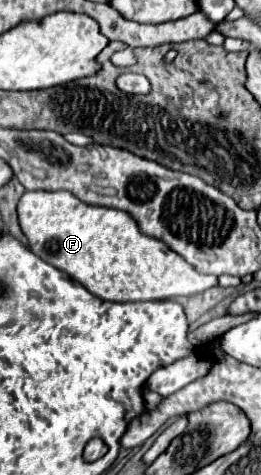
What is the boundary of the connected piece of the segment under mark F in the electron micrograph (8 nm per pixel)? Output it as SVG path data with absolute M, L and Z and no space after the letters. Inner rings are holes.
M26 191L18 203L22 233L32 253L68 273L106 301L154 301L202 293L218 285L216 275L198 273L164 241L140 231L130 213L86 205L68 191Z

